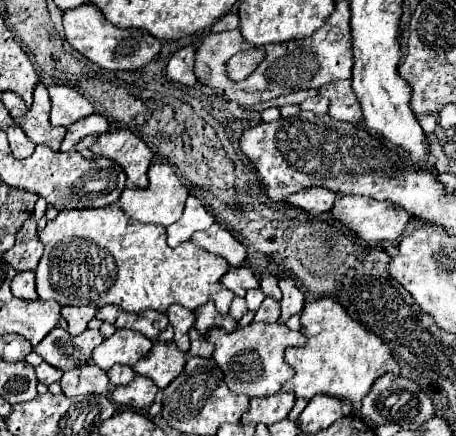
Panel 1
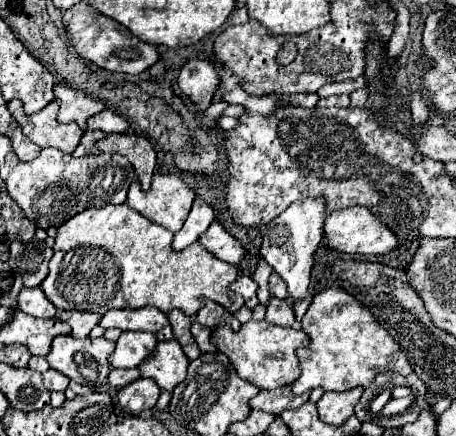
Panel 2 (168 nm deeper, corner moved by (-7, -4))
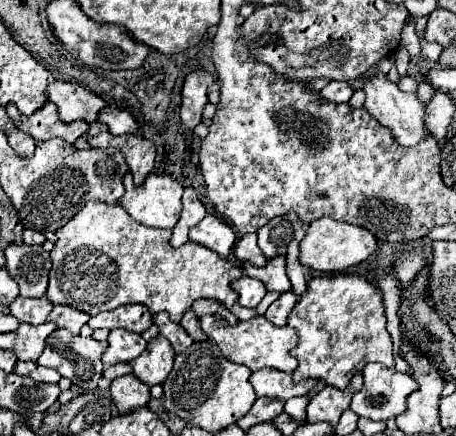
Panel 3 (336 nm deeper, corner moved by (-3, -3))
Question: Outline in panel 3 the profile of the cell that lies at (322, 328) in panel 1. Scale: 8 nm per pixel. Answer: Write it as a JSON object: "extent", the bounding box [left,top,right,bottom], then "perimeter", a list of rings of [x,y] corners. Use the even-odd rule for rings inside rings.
{"extent":[287,277,395,389],"perimeter":[[[313,277],[305,295],[297,301],[287,319],[287,325],[295,327],[299,333],[299,345],[291,351],[291,355],[299,359],[299,365],[293,371],[293,381],[321,379],[331,387],[343,389],[369,361],[381,361],[387,367],[395,367],[393,343],[385,323],[383,295],[363,277]]]}

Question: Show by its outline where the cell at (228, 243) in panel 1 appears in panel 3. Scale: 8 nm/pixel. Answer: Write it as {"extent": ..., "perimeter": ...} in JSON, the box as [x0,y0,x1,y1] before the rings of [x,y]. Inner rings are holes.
{"extent":[189,215,237,257],"perimeter":[[[207,215],[199,225],[195,225],[189,231],[189,239],[219,253],[221,257],[227,257],[231,253],[237,237],[227,223],[219,221],[213,215]]]}

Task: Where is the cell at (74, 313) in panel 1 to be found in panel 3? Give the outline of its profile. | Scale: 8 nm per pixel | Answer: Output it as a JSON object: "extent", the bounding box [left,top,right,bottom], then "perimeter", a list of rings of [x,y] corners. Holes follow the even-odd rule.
{"extent":[47,305,91,335],"perimeter":[[[55,305],[51,315],[47,317],[47,321],[53,321],[57,327],[65,327],[69,329],[73,335],[79,335],[79,329],[89,321],[91,315],[77,311],[73,307],[63,307],[63,305]]]}

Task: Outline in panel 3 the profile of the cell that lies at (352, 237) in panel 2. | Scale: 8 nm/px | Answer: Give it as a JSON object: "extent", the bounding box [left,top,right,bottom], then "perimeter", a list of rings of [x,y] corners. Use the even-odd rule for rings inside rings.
{"extent":[299,217,377,271],"perimeter":[[[321,217],[317,221],[311,221],[301,245],[299,245],[299,261],[301,265],[307,265],[309,269],[317,269],[317,271],[343,271],[351,265],[357,265],[361,261],[365,261],[367,257],[371,257],[377,251],[377,237],[359,227],[359,225],[351,225],[345,221],[335,221],[331,217]]]}

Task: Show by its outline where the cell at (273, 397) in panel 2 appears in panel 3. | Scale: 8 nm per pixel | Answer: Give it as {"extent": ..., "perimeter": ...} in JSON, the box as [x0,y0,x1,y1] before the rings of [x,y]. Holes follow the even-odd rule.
{"extent":[249,369,317,401],"perimeter":[[[275,369],[255,371],[249,381],[251,381],[257,397],[279,399],[279,401],[287,401],[291,397],[307,395],[317,385],[315,379],[293,383],[291,373],[283,373],[283,371],[275,371]]]}

